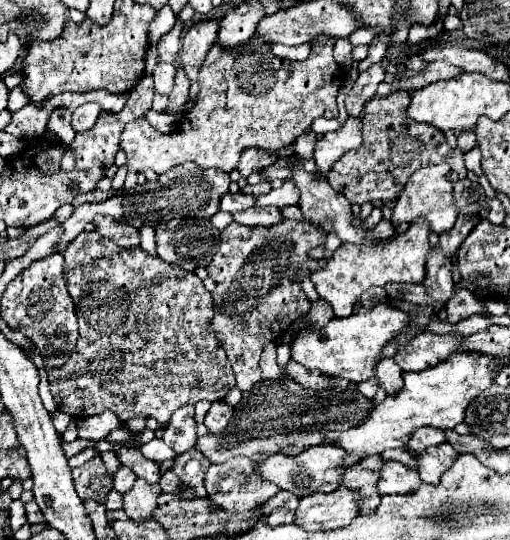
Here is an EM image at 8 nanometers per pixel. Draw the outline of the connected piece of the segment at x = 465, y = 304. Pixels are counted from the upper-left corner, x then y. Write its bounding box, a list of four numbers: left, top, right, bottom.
[446,289,482,323]

